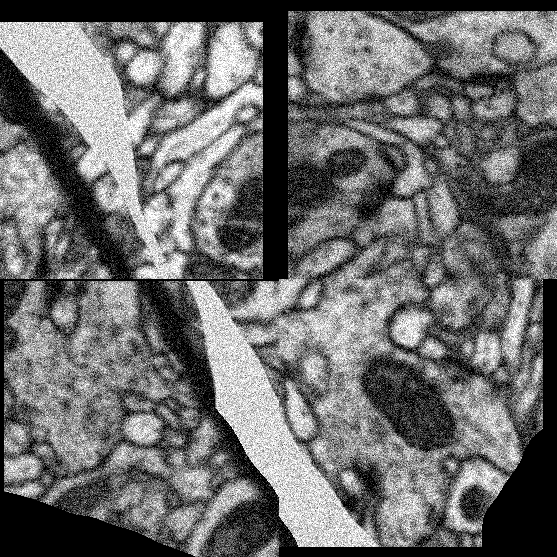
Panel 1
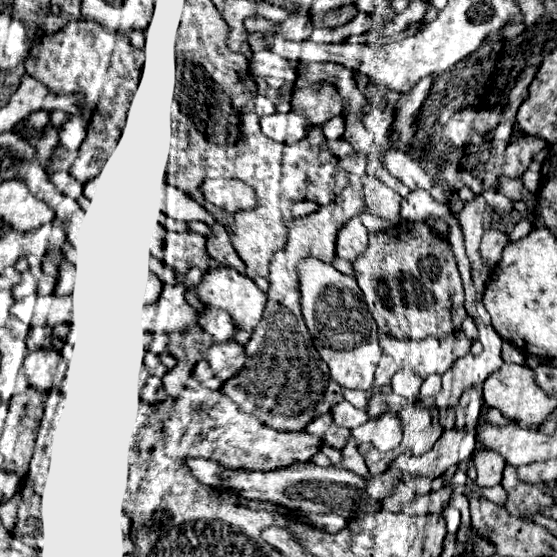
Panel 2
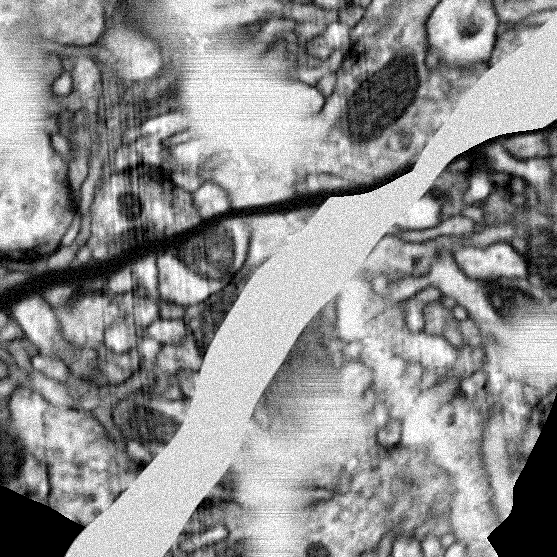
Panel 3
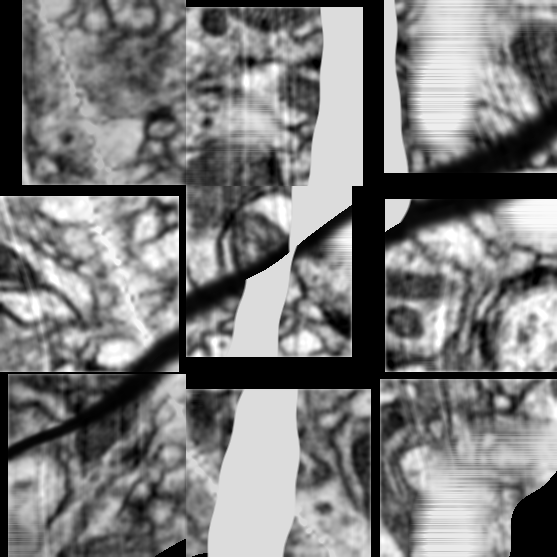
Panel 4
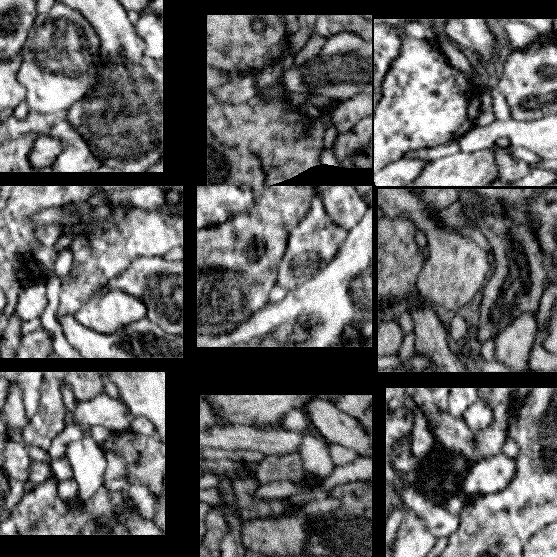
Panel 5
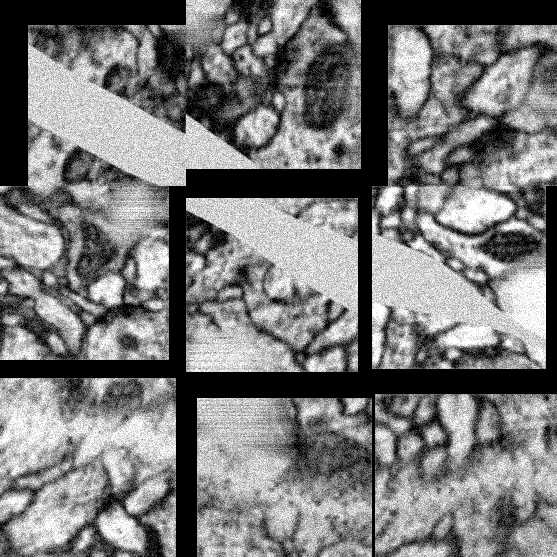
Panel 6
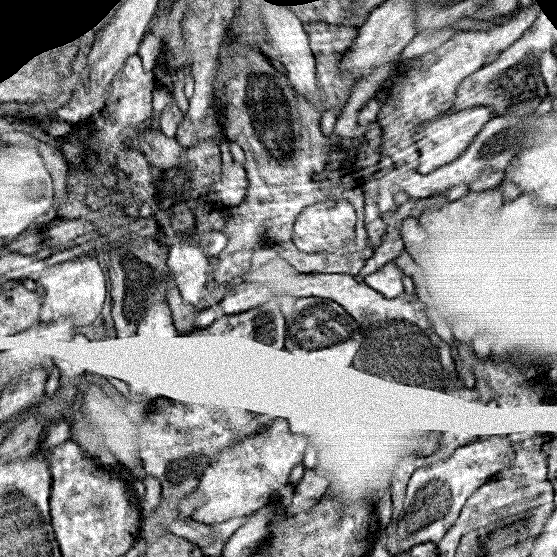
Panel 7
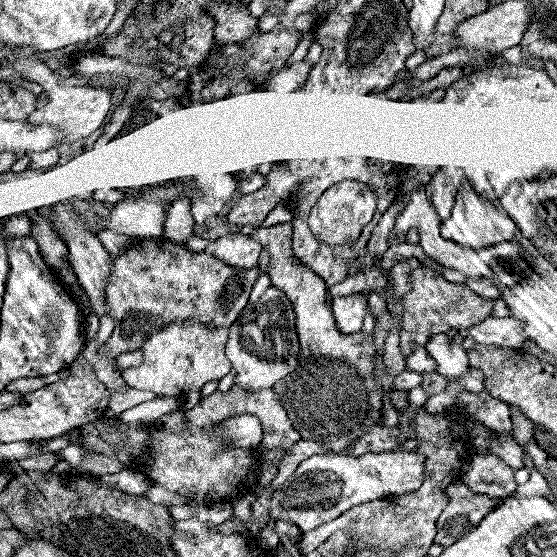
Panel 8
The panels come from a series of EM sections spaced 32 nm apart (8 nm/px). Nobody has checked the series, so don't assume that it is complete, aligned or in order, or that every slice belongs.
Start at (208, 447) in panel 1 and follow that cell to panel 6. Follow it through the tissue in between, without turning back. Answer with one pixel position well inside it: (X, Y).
(474, 336)

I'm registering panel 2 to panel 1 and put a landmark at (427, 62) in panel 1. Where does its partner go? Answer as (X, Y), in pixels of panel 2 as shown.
(544, 233)

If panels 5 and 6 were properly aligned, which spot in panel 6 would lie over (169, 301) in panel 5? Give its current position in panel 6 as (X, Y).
(539, 196)

